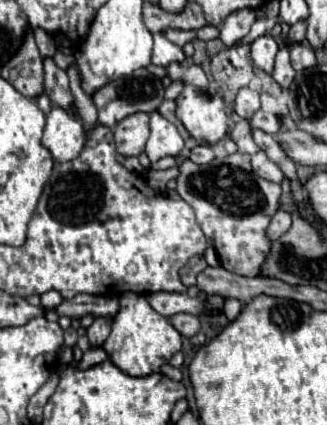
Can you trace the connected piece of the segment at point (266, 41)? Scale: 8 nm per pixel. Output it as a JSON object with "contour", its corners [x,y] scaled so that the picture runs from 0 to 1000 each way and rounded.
{"contour":[[[804,82],[768,101],[768,139],[780,158],[804,162],[810,172],[835,172],[847,120],[853,120],[853,106],[829,82]]]}

